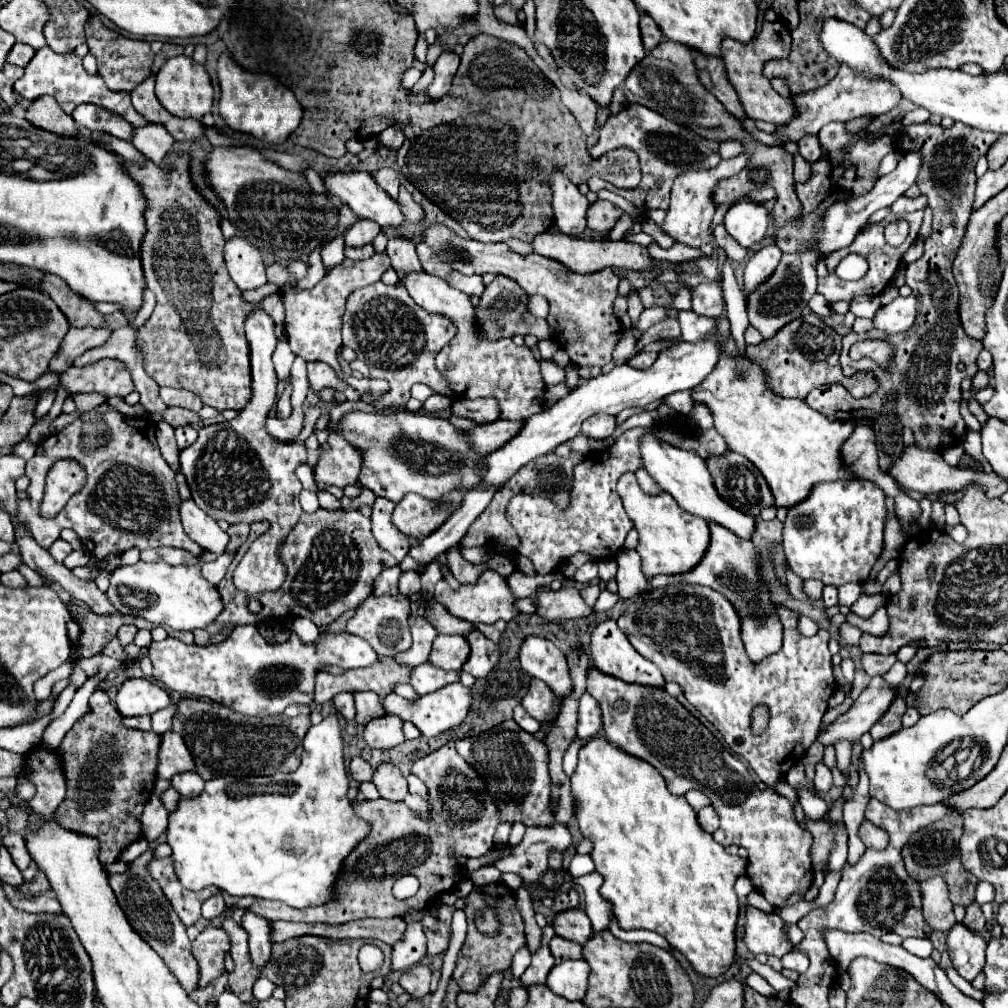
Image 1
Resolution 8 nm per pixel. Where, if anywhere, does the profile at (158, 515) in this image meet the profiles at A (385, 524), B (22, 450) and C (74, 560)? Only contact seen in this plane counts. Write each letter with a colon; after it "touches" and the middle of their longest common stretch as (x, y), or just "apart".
A: apart
B: touches (33, 454)
C: touches (87, 551)

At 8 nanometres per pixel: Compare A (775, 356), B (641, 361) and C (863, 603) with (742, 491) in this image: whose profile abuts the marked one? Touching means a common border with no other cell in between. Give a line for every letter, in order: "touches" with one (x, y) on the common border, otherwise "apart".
A: apart
B: apart
C: apart

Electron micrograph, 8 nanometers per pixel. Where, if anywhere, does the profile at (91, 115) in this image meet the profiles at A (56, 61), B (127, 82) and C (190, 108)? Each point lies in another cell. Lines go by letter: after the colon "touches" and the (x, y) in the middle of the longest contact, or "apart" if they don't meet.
A: touches (108, 110)
B: apart
C: apart

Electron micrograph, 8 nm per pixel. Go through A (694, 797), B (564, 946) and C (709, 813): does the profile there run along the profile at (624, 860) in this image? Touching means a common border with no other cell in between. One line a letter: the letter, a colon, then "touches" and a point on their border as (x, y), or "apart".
A: touches (689, 804)
B: apart
C: touches (701, 826)

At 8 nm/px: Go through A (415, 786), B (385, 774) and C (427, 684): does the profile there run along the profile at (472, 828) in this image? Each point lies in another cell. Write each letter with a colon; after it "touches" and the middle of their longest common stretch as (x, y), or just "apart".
A: touches (423, 783)
B: touches (391, 801)
C: apart

